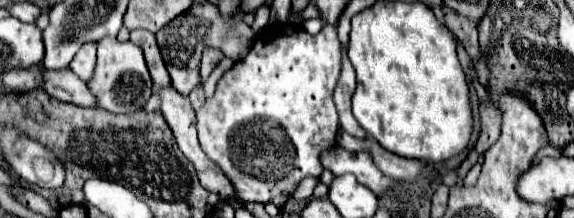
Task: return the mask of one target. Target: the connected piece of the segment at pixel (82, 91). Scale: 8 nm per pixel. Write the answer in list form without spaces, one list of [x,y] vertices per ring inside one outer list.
[[[41,68],[41,88],[55,100],[61,102],[69,102],[69,104],[77,104],[83,108],[97,108],[97,98],[91,94],[91,90],[87,88],[85,82],[79,82],[79,78],[75,78],[75,74],[71,74],[71,70],[61,70],[61,72],[53,72],[53,70],[45,70]]]

